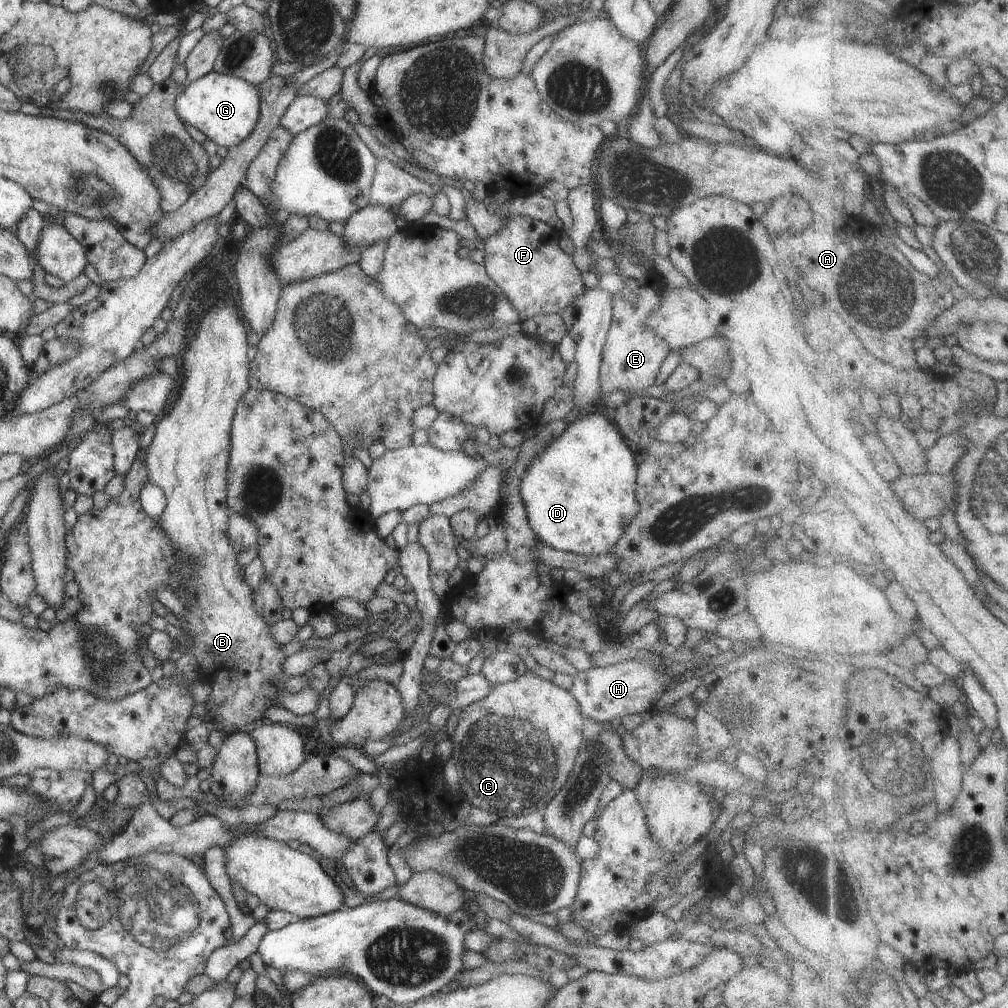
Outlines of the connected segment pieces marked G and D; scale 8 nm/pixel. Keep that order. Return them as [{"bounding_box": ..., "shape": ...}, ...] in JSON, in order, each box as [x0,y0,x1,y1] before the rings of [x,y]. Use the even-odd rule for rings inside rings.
[{"bounding_box":[175,74,261,149],"shape":[[[209,74],[185,84],[185,90],[175,102],[176,112],[182,121],[204,133],[218,147],[230,149],[250,136],[261,114],[259,90],[240,78],[219,74]]]},{"bounding_box":[520,409,640,556],"shape":[[[594,409],[583,415],[554,438],[534,456],[522,482],[520,496],[524,500],[530,527],[541,543],[554,550],[576,553],[578,556],[596,556],[612,553],[626,526],[640,512],[636,497],[636,476],[639,458],[624,442],[618,428],[604,418],[604,411]]]}]

